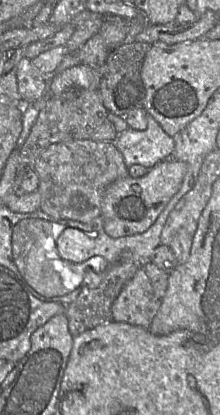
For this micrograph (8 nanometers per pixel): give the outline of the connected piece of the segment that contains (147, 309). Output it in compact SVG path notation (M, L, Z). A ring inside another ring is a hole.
M140 268L113 302L112 321L148 329L160 304L144 268Z

